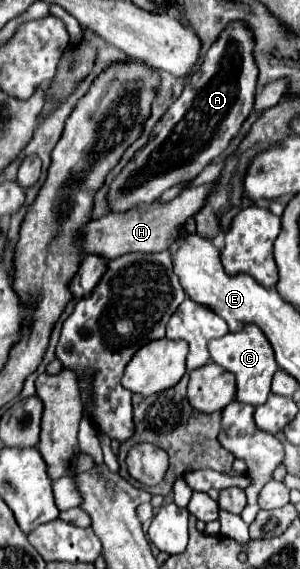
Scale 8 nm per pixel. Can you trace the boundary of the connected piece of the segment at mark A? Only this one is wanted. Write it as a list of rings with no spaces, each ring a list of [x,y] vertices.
[[[240,21],[226,27],[206,53],[200,69],[190,77],[182,95],[156,123],[148,143],[136,151],[112,181],[108,191],[110,211],[122,213],[140,203],[156,201],[166,189],[192,181],[228,147],[254,105],[258,67],[252,59],[252,47],[254,37]]]

